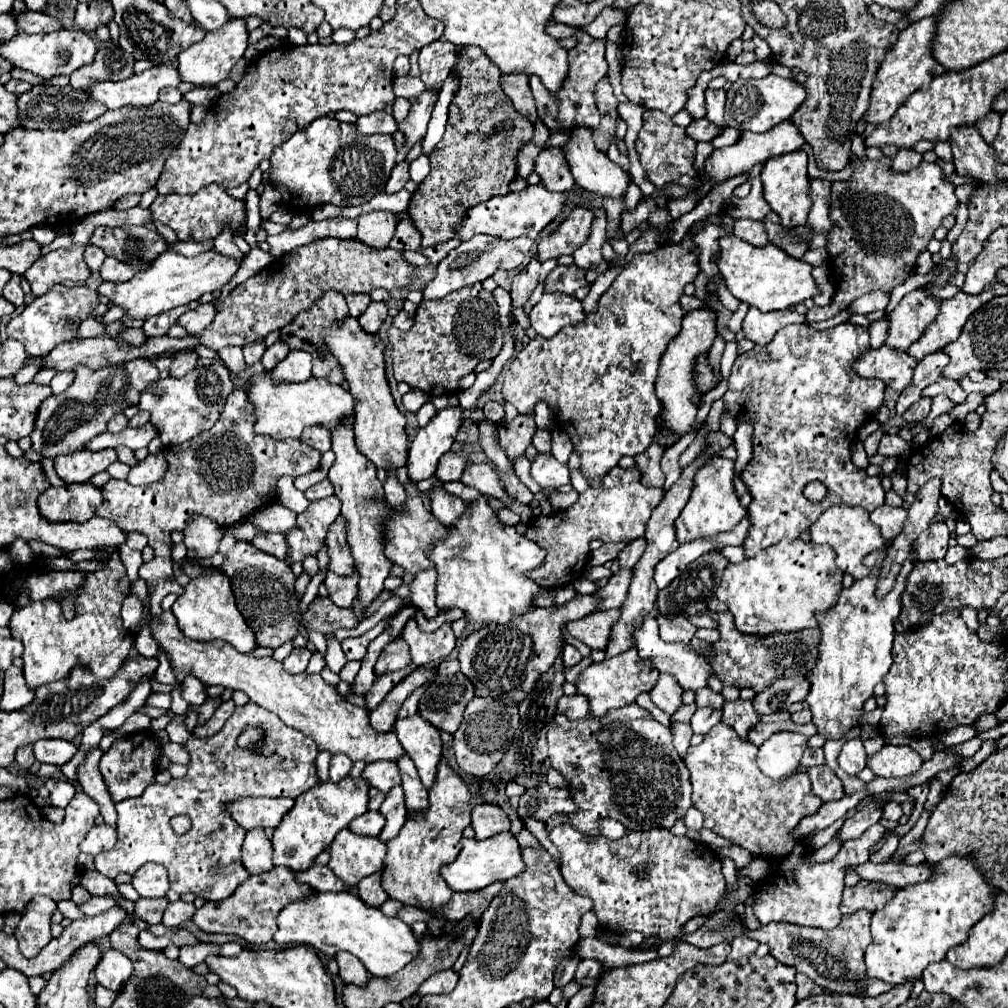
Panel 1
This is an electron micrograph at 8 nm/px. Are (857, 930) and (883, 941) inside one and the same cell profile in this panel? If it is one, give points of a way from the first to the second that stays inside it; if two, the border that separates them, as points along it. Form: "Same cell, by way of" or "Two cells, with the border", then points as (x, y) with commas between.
Two cells, with the border (873, 914), (871, 918), (871, 936), (873, 941), (871, 945), (866, 947), (864, 955), (867, 972), (870, 977), (895, 986)

